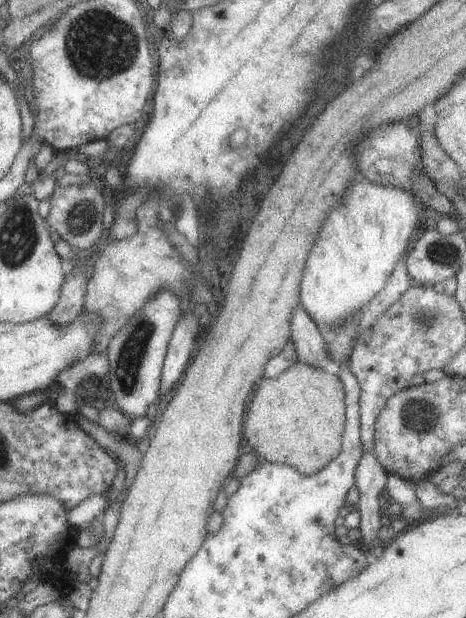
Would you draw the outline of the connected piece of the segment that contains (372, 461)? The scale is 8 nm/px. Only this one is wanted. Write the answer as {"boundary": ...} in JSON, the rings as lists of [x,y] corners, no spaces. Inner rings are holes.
{"boundary":[[[362,451],[356,463],[354,482],[359,492],[356,502],[361,534],[359,546],[368,557],[371,557],[368,549],[378,543],[377,532],[383,523],[380,507],[384,500],[380,498],[380,492],[387,478],[388,473],[378,464],[374,454]]]}

